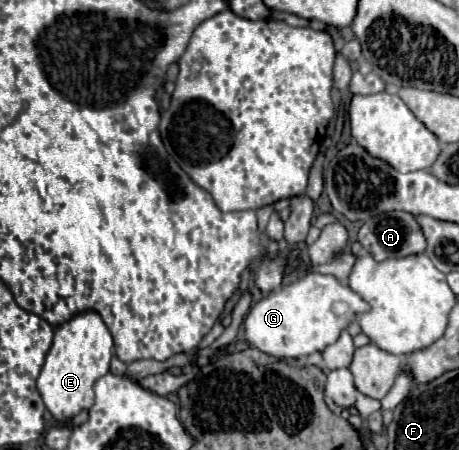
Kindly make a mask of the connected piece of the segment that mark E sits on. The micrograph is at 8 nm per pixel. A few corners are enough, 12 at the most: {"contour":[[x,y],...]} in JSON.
{"contour":[[96,312],[58,326],[38,376],[68,422],[94,404],[112,336]]}

